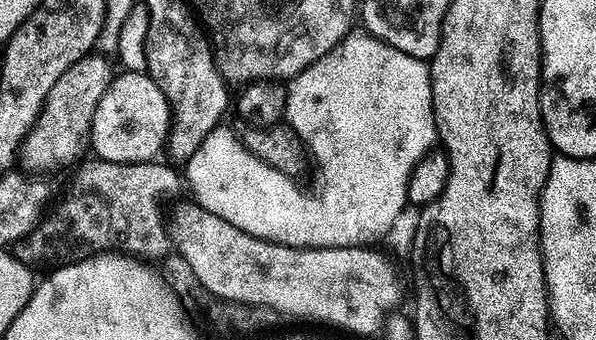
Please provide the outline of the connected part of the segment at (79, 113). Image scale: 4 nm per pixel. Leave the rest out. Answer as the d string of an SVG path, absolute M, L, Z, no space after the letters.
M92 54L70 64L70 68L58 76L58 84L50 88L50 96L46 96L44 107L20 145L18 166L21 171L33 170L33 175L44 176L47 170L71 167L81 157L79 154L89 149L94 108L114 77L114 69L108 62L111 61L107 57Z

